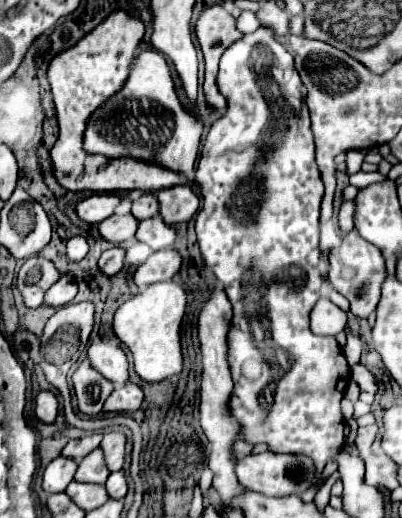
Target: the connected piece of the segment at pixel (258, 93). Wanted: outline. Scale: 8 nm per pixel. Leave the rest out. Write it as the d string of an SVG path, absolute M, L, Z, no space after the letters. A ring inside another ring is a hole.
M260 26L256 32L252 34L244 34L240 40L236 40L232 46L226 48L222 60L220 60L220 72L218 72L218 82L220 82L220 92L226 96L228 100L228 110L222 116L222 120L216 120L206 136L206 142L202 146L202 158L198 162L198 170L196 170L196 182L202 190L204 196L204 204L196 216L196 234L198 234L198 246L204 258L204 264L208 266L208 270L222 282L228 300L232 302L234 308L234 318L232 318L232 330L230 330L230 352L228 352L228 360L230 360L230 370L232 370L232 378L234 378L234 392L232 392L232 414L236 416L236 420L240 420L240 424L244 426L244 440L250 444L260 444L266 442L270 446L272 452L280 452L280 454L308 454L318 468L316 474L316 482L320 478L320 472L326 464L326 460L334 454L340 452L342 442L344 442L344 422L342 422L342 414L340 414L340 400L344 396L346 384L348 384L348 362L338 346L338 342L334 338L328 336L316 336L310 332L308 326L308 314L312 310L312 306L318 302L320 298L320 290L324 284L324 276L320 272L320 250L318 250L318 240L320 240L320 202L324 196L324 184L320 180L320 172L314 160L314 136L310 130L310 118L308 118L308 126L302 126L302 80L298 76L298 70L294 68L294 56L274 38L272 28ZM272 90L280 90L280 94L284 94L284 98L288 98L288 102L292 102L292 130L288 130L288 138L284 138L284 142L280 142L280 146L276 146L276 150L272 150L272 154L268 154L268 166L264 166L264 170L268 170L268 194L264 194L264 206L260 206L260 222L256 222L256 226L240 226L240 222L236 222L236 218L228 218L228 198L232 198L232 190L236 190L236 178L244 178L244 174L252 174L252 166L256 166L256 158L260 158L260 134L264 134L264 126L268 126L268 94L272 94ZM248 268L256 268L250 270L250 276L246 280L246 276L242 278L242 272ZM246 364L256 364L256 372L254 370L244 370Z

